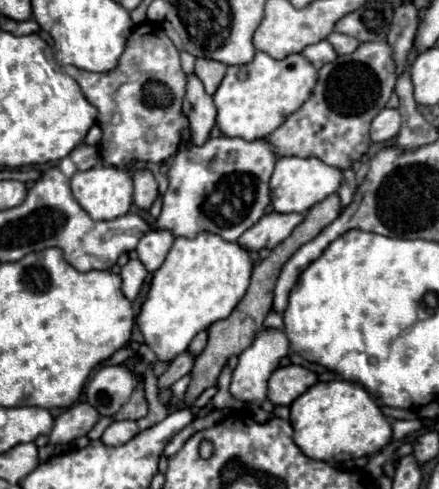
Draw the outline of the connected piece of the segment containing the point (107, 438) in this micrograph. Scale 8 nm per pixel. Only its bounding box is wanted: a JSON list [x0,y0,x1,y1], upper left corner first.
[100,421,140,445]

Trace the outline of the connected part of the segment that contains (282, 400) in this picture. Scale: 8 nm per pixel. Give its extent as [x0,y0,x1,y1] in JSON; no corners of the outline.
[268,365,316,405]

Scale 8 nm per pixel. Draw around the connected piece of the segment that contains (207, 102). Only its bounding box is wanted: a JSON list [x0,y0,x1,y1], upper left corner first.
[186,75,216,145]

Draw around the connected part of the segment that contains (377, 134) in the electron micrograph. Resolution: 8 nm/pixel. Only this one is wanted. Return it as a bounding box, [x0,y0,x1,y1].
[370,107,400,143]

